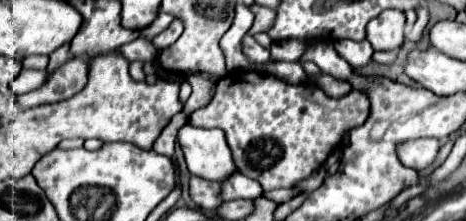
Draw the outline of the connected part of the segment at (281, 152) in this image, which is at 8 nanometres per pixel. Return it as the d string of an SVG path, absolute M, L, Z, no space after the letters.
M235 71L219 79L211 103L203 109L197 109L189 117L189 123L195 127L223 129L237 171L259 181L263 189L291 189L297 181L309 177L325 163L325 159L333 153L337 141L341 139L343 131L363 125L367 121L369 109L369 97L357 89L351 89L345 97L333 99L325 95L315 83L291 85L261 71Z

